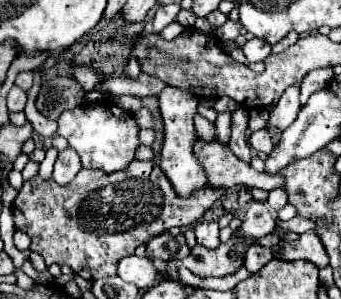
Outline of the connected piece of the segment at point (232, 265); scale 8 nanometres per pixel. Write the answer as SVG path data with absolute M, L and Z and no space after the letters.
M236 234L226 244L220 244L214 250L194 246L190 256L186 256L184 260L168 262L170 276L182 266L188 268L192 274L199 276L226 276L226 274L236 272L242 266L242 260L230 260L230 250L234 242L236 242Z

